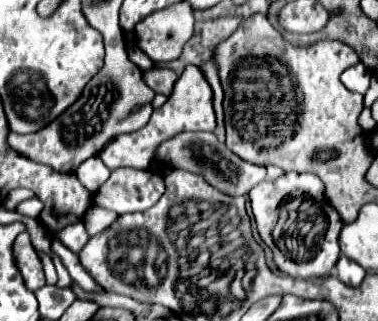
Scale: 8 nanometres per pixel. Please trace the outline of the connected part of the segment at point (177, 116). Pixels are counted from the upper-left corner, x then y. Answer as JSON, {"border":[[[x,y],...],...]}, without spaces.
{"border":[[[189,64],[183,70],[179,80],[175,82],[175,88],[169,95],[169,100],[161,108],[153,110],[149,122],[144,127],[123,134],[123,138],[117,136],[107,148],[103,149],[99,156],[101,156],[101,160],[105,160],[105,164],[111,170],[117,166],[133,166],[133,168],[151,166],[153,164],[153,152],[155,152],[157,144],[161,144],[161,140],[168,140],[183,130],[207,130],[207,132],[215,130],[213,92],[211,92],[211,86],[205,80],[203,72],[193,64]]]}

